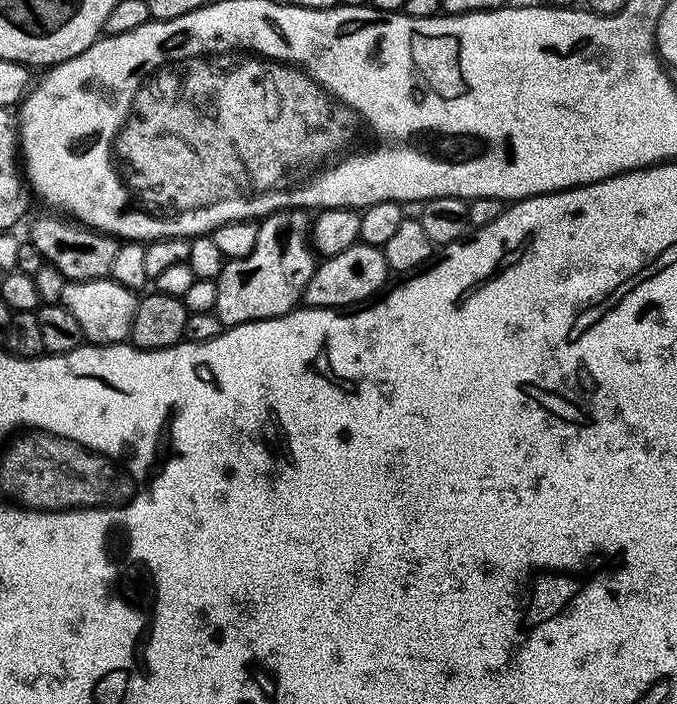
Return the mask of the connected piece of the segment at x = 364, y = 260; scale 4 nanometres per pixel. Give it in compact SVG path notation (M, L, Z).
M357 242L347 247L341 254L327 257L317 265L310 282L306 282L303 303L310 308L338 308L341 310L360 306L371 301L372 297L389 283L388 276L390 277L390 269L383 249Z

